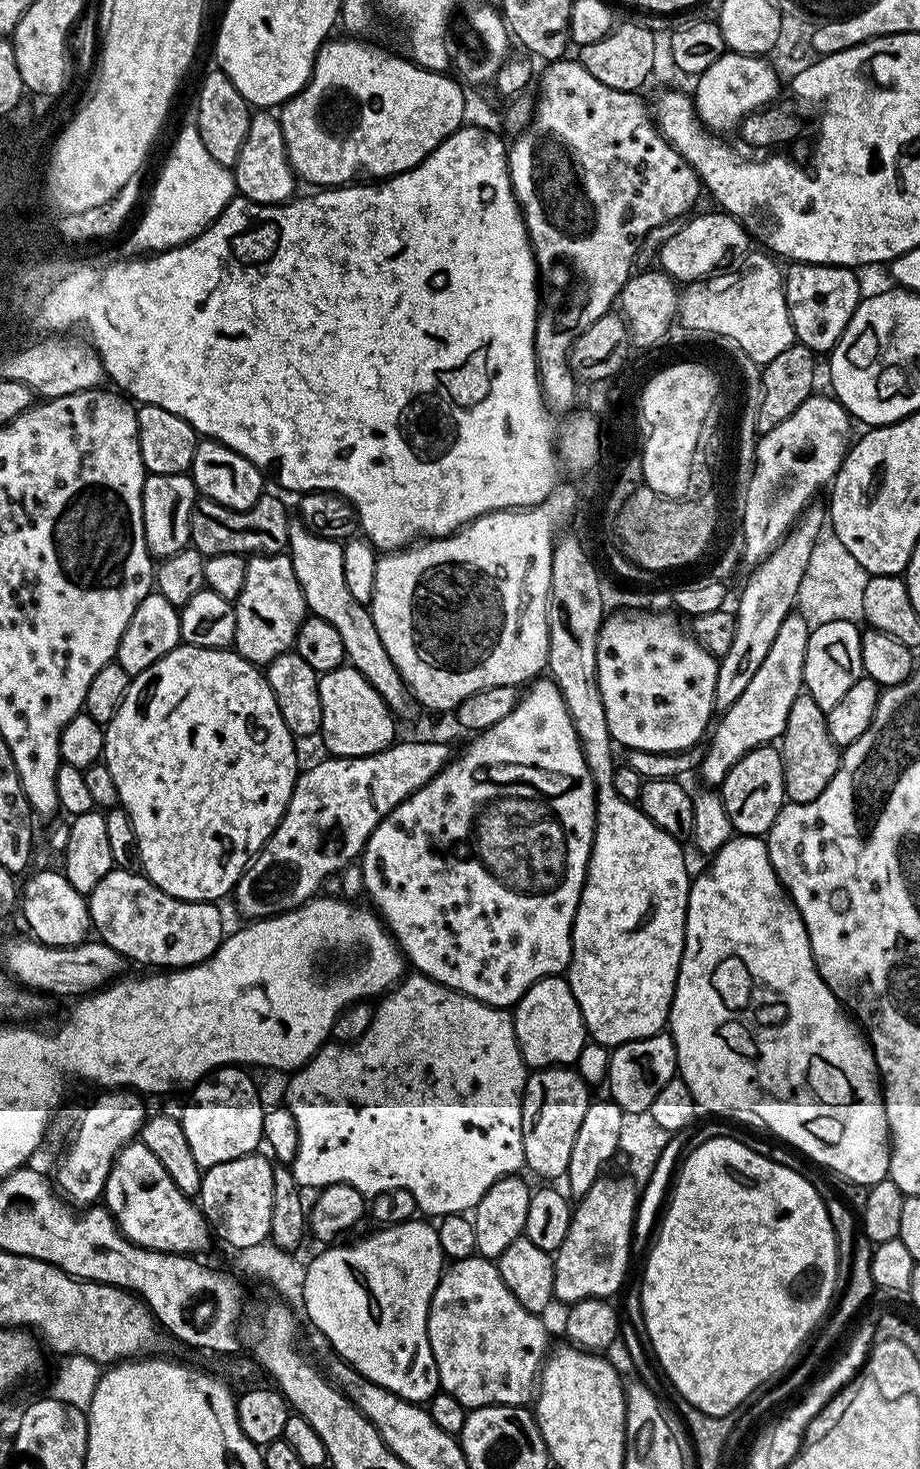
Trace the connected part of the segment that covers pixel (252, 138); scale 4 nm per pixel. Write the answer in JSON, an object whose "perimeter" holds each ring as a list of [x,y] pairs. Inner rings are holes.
{"perimeter":[[[275,111],[252,112],[250,124],[246,130],[246,142],[242,142],[242,150],[238,150],[234,175],[237,193],[245,196],[247,200],[254,201],[255,204],[287,204],[297,195],[298,177],[288,161],[280,117]]]}

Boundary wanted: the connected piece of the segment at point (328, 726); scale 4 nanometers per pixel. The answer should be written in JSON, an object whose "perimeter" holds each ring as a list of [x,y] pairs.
{"perimeter":[[[351,666],[323,673],[318,694],[322,698],[319,735],[324,736],[324,744],[332,756],[373,756],[386,750],[397,739],[397,721],[386,702],[378,690],[366,682],[364,675]]]}

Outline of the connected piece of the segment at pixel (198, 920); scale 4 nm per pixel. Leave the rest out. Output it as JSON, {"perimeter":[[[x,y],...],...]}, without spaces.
{"perimeter":[[[136,870],[108,872],[86,899],[91,927],[100,931],[101,941],[114,942],[116,951],[126,954],[129,961],[156,964],[152,966],[160,970],[201,964],[216,953],[226,935],[215,903],[174,898]]]}

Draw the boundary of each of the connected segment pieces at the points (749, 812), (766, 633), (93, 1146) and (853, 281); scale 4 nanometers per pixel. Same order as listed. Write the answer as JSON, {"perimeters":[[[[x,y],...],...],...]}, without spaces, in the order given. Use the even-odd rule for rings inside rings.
{"perimeters":[[[[765,746],[747,752],[730,774],[726,774],[724,783],[719,785],[718,795],[726,806],[726,814],[730,814],[733,829],[739,835],[767,837],[774,826],[774,818],[778,818],[786,803],[784,762],[779,747]]],[[[816,507],[804,509],[803,516],[793,524],[783,544],[753,571],[757,572],[745,582],[740,592],[740,601],[734,607],[734,642],[730,646],[730,654],[718,660],[713,698],[717,713],[724,713],[730,706],[734,706],[734,702],[738,702],[738,697],[746,691],[747,684],[753,680],[758,666],[762,666],[766,653],[770,651],[774,637],[778,635],[778,626],[782,626],[787,616],[793,615],[798,586],[802,586],[802,574],[806,574],[806,562],[810,562],[810,553],[814,551],[820,533],[826,528],[825,509]]],[[[104,1090],[99,1095],[81,1114],[80,1121],[76,1124],[76,1133],[56,1168],[56,1180],[54,1176],[59,1195],[80,1210],[95,1205],[103,1197],[113,1160],[121,1149],[139,1137],[144,1121],[150,1115],[149,1109],[144,1109],[144,1104],[140,1101],[143,1099],[131,1090]]],[[[793,263],[789,268],[784,272],[784,293],[796,339],[812,352],[831,353],[862,299],[857,273],[837,264]]]]}

